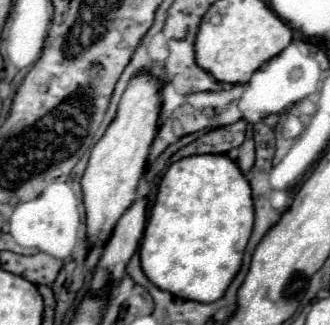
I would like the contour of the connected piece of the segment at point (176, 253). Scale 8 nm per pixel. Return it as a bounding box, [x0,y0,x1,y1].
[140,155,254,301]

